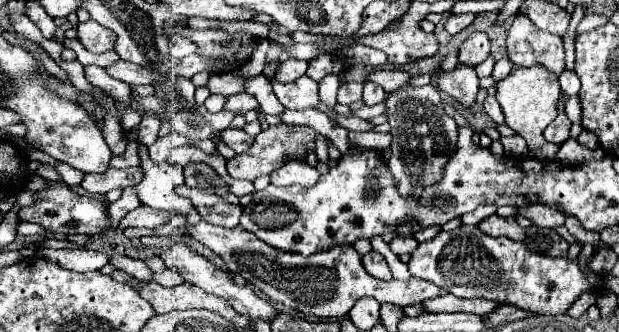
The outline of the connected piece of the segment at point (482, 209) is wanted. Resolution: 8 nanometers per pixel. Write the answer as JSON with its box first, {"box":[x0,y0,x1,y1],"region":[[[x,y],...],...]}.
{"box":[461,205,497,225],"region":[[[479,205],[474,211],[461,217],[462,225],[478,225],[483,219],[494,214],[497,210],[495,205]]]}

